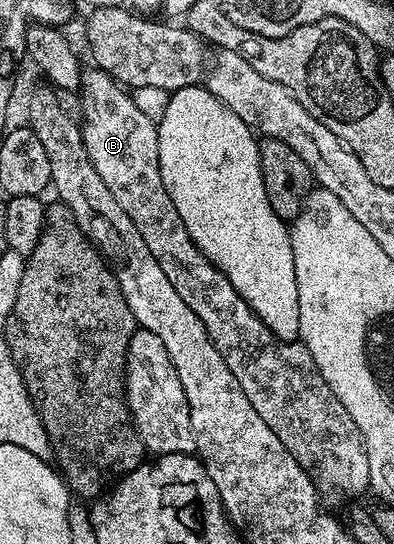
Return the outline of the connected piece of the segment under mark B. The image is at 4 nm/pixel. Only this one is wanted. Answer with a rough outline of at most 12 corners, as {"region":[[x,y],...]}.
{"region":[[84,68],[83,142],[253,411],[316,486],[359,497],[361,431],[185,231],[156,122]]}

